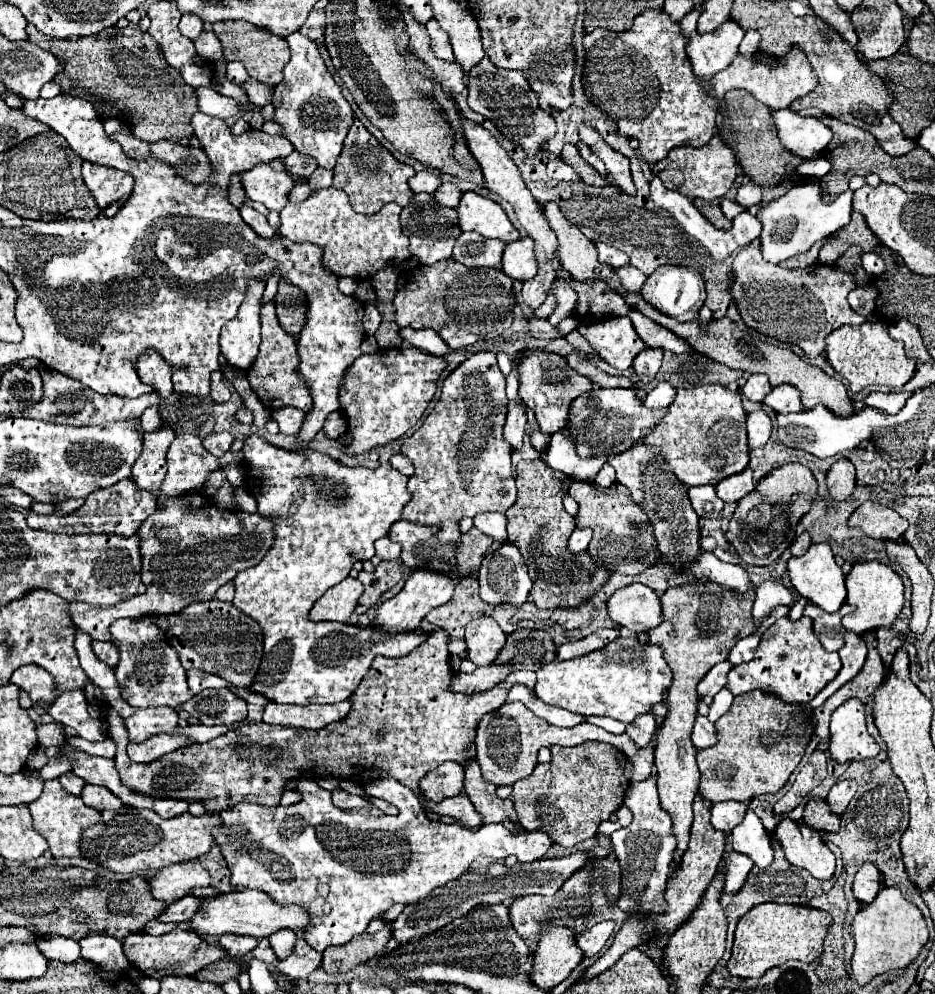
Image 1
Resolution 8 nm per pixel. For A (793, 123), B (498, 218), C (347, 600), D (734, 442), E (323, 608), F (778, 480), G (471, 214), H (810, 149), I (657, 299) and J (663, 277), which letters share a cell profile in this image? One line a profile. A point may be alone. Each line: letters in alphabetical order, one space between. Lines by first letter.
A H
B G
C E
D
F
I J

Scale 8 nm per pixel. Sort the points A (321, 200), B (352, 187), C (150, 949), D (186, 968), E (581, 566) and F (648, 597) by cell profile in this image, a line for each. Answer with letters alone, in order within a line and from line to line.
A
B
C D
E
F

